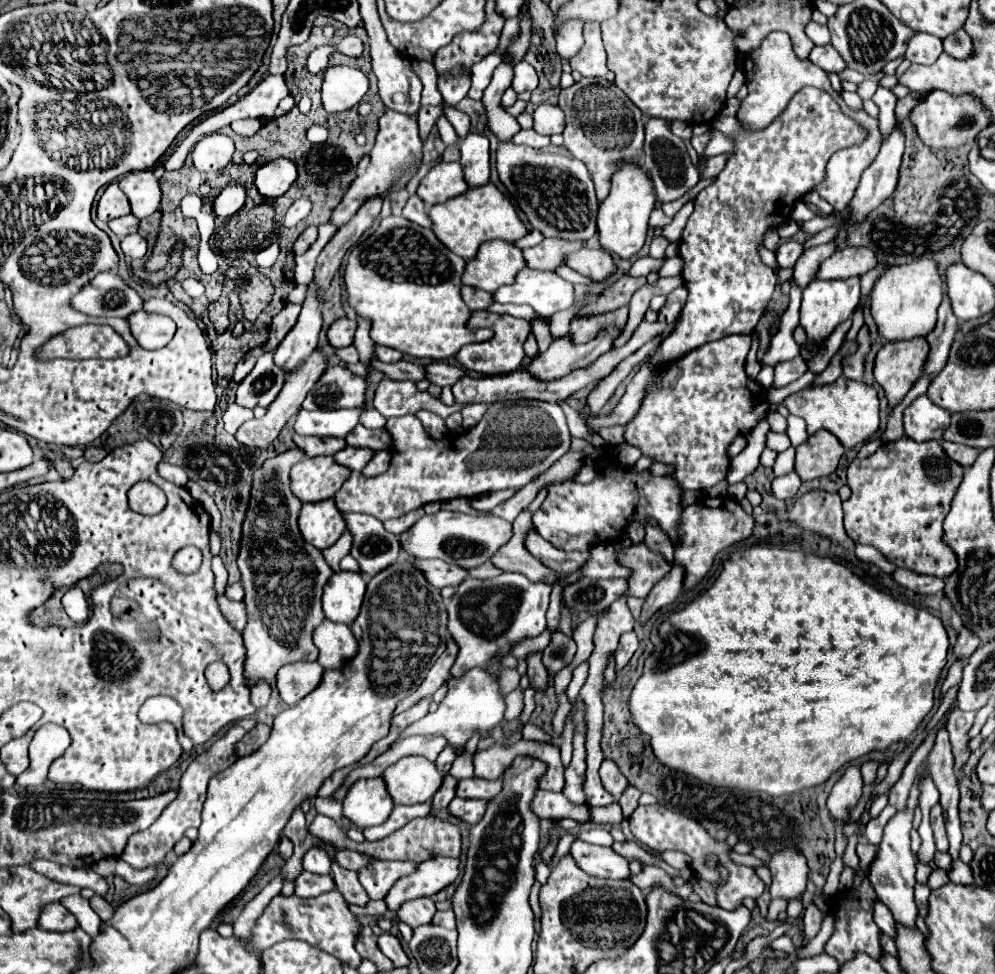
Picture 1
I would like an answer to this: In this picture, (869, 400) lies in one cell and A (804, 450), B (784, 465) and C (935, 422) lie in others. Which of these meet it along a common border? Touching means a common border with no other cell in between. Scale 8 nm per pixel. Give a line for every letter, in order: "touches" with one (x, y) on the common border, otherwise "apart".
A: touches (831, 433)
B: apart
C: apart

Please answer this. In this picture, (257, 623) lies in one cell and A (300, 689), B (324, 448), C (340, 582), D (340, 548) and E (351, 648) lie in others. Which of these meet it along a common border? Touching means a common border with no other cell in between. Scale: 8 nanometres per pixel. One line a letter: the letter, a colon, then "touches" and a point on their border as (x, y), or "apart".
A: touches (293, 662)
B: touches (300, 450)
C: touches (322, 595)
D: touches (326, 563)
E: touches (313, 640)

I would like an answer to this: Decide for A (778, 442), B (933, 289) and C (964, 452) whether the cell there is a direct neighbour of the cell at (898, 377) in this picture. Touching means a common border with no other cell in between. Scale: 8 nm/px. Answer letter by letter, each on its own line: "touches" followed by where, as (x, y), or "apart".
A: apart
B: touches (905, 339)
C: apart

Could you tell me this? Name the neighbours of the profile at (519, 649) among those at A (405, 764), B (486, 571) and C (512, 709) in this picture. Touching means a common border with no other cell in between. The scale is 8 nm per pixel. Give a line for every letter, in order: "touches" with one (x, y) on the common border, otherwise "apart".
A: apart
B: apart
C: apart

